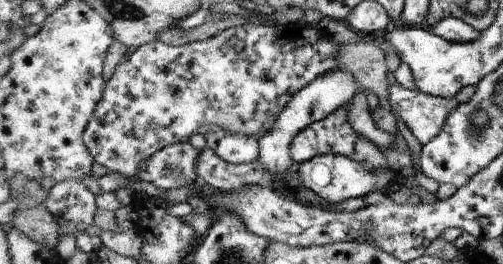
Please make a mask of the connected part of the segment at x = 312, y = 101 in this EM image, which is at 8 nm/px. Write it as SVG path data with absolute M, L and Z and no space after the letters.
M341 67L334 69L326 75L320 75L318 79L314 79L309 86L304 87L299 92L293 94L290 103L281 110L281 114L276 117L276 123L272 125L272 129L268 133L264 133L258 137L261 145L261 153L259 154L260 163L264 167L264 171L278 175L278 179L284 179L284 175L292 169L294 161L291 157L290 145L292 139L306 129L310 123L320 121L324 117L334 113L338 107L346 105L348 101L352 101L357 94L357 79L347 69Z

